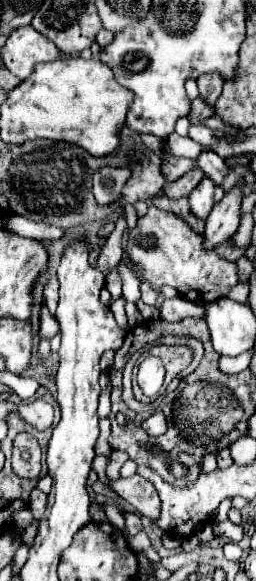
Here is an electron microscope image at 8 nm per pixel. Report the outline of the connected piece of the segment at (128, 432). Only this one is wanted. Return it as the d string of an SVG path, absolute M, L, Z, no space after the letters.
M111 396L111 412L108 416L111 422L111 435L110 439L108 439L108 443L110 443L110 447L112 449L118 449L118 451L126 451L128 455L130 455L130 459L136 463L136 465L150 465L166 483L172 483L172 485L176 485L176 481L174 481L174 477L168 473L168 469L164 467L164 463L160 461L160 459L156 459L156 457L152 457L150 453L146 453L146 451L142 451L142 447L140 447L140 443L144 441L142 439L142 435L146 435L146 433L137 433L138 426L136 424L129 424L127 428L122 428L116 421L116 414L112 413L112 396Z

